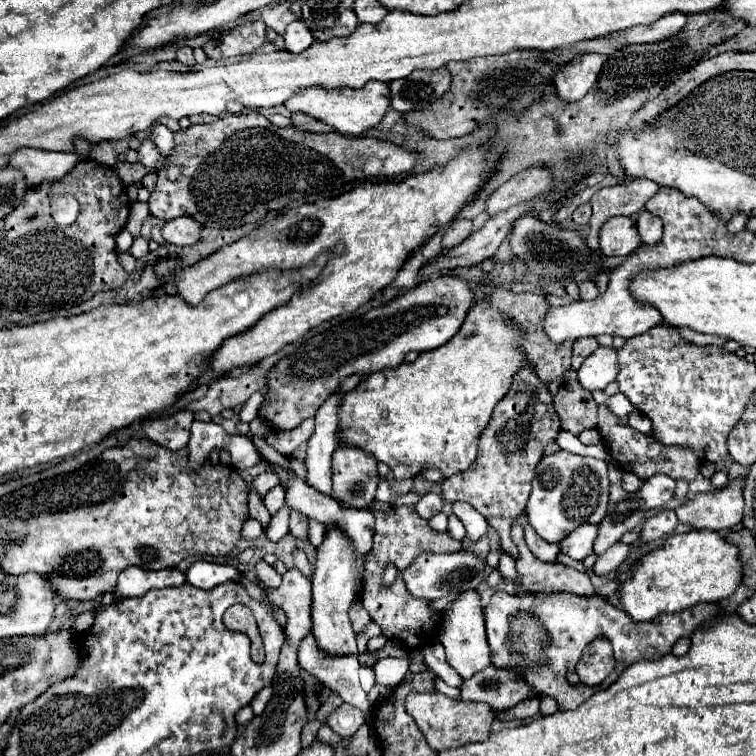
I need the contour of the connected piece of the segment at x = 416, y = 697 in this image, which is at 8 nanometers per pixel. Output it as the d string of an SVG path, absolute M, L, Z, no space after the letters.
M412 692L406 698L406 710L416 720L420 732L424 734L428 746L434 752L442 752L446 748L464 746L468 742L484 742L490 738L494 714L490 706L482 702L456 702L440 692Z

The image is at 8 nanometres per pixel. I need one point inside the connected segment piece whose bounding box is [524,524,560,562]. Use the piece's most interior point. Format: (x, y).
(542, 550)

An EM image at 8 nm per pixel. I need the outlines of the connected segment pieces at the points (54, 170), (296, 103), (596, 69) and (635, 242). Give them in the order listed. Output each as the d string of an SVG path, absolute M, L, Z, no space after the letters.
M20 148L10 156L10 166L24 172L28 188L40 186L42 182L60 182L78 162L78 154L46 152L36 148Z
M368 82L362 88L344 88L344 90L324 90L322 86L310 86L308 90L300 90L284 102L290 112L308 114L324 124L330 124L336 132L344 136L360 136L362 132L374 128L390 106L390 90L384 82Z
M584 54L568 62L560 74L554 76L554 88L562 102L582 100L594 86L602 66L606 62L604 54Z
M614 216L600 228L600 250L604 256L630 256L640 246L634 218Z

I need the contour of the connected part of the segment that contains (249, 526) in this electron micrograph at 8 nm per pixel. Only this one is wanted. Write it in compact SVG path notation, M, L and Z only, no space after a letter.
M248 518L241 529L241 537L246 538L246 540L256 540L262 533L261 523L252 518Z

